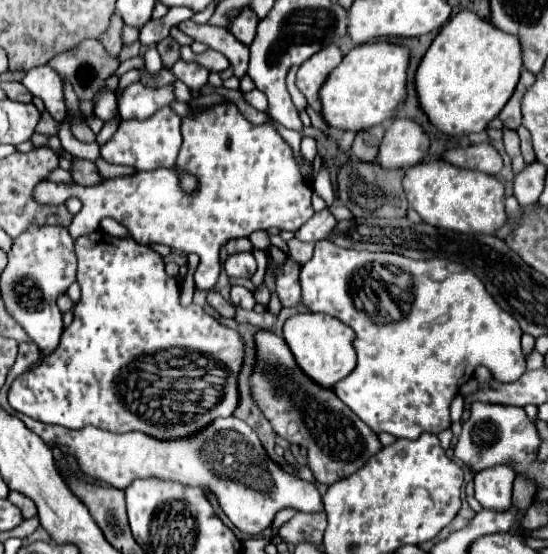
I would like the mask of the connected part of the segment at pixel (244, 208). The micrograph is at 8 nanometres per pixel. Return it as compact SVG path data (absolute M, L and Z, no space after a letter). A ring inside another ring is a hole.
M223 102L223 104L199 108L191 112L191 116L183 118L181 136L183 136L183 144L175 168L157 168L153 172L135 172L131 176L105 178L95 186L81 186L77 182L69 182L69 184L41 182L39 186L35 186L35 202L57 206L57 204L65 204L67 198L77 196L83 202L83 208L73 217L68 227L74 240L97 230L99 222L105 216L109 216L119 224L123 224L129 230L129 234L141 244L165 244L185 254L191 252L199 254L201 262L195 270L195 286L201 290L211 290L215 286L219 276L219 248L229 238L249 236L255 230L269 230L269 228L295 232L307 220L313 218L315 214L311 206L313 190L303 180L291 146L283 140L283 136L277 132L273 122L265 122L263 126L253 126L249 120L243 118L243 114L233 102ZM181 172L193 174L199 180L199 186L195 190L197 194L185 192L181 188L181 178L179 178Z

